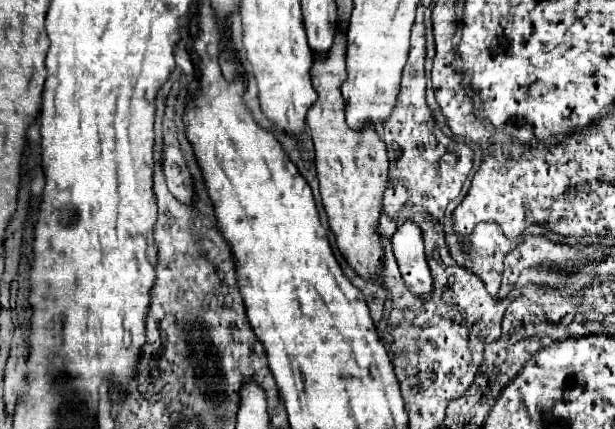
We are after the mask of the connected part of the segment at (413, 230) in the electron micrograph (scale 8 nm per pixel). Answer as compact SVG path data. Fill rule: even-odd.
M404 222L402 226L398 226L392 236L392 250L406 288L418 298L428 296L434 284L424 256L422 232L418 230L418 226L414 226L414 222Z

